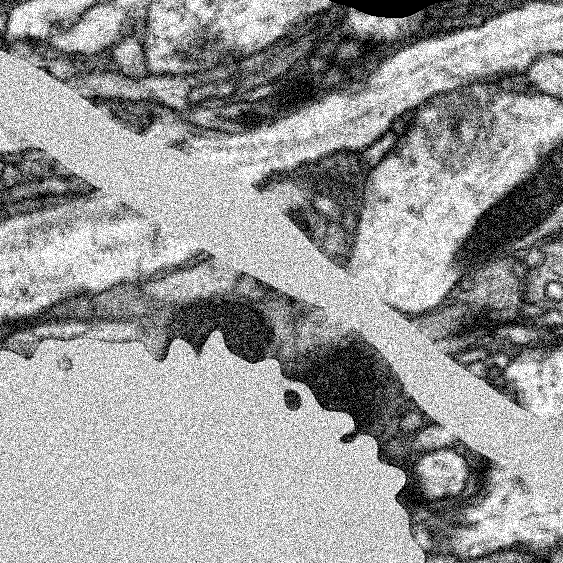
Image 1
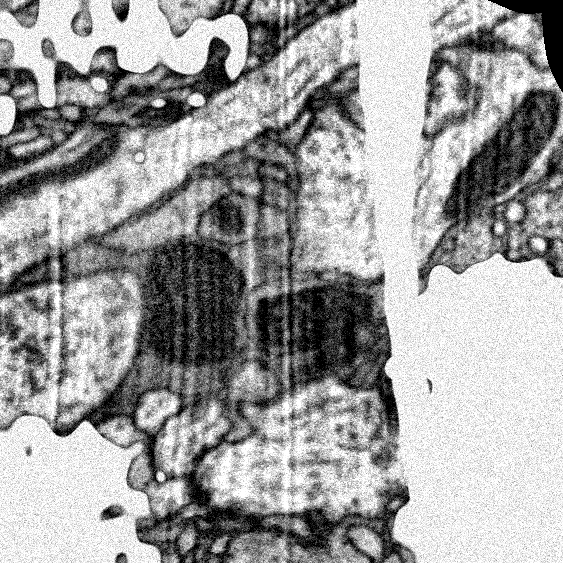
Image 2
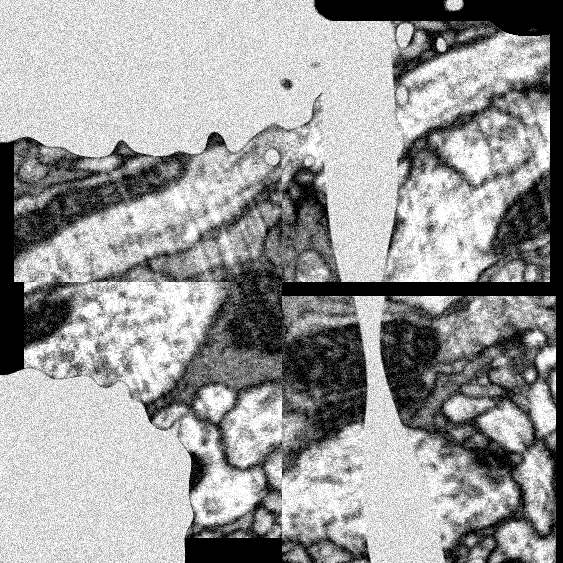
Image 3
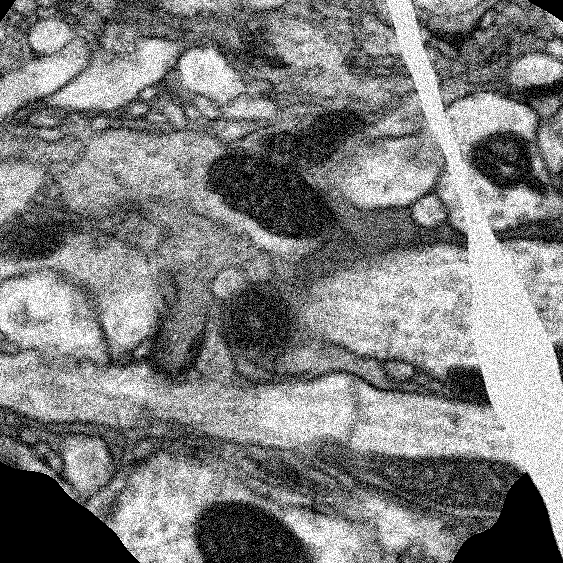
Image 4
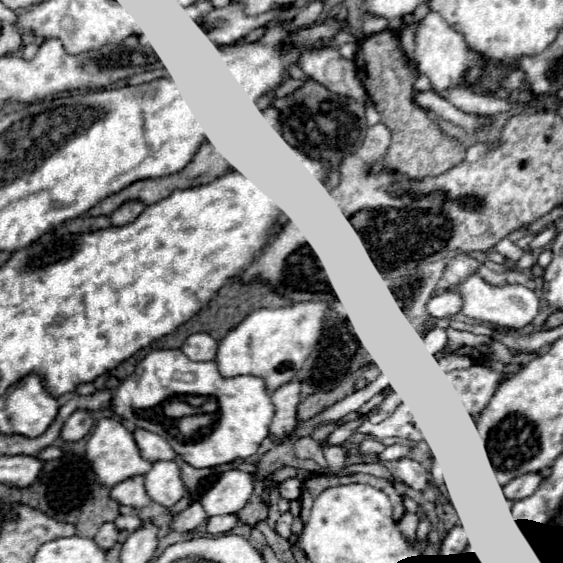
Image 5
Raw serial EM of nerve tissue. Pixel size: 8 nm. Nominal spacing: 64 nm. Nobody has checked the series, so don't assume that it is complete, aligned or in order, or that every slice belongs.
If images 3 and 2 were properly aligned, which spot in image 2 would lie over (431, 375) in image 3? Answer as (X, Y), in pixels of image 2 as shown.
(365, 338)

